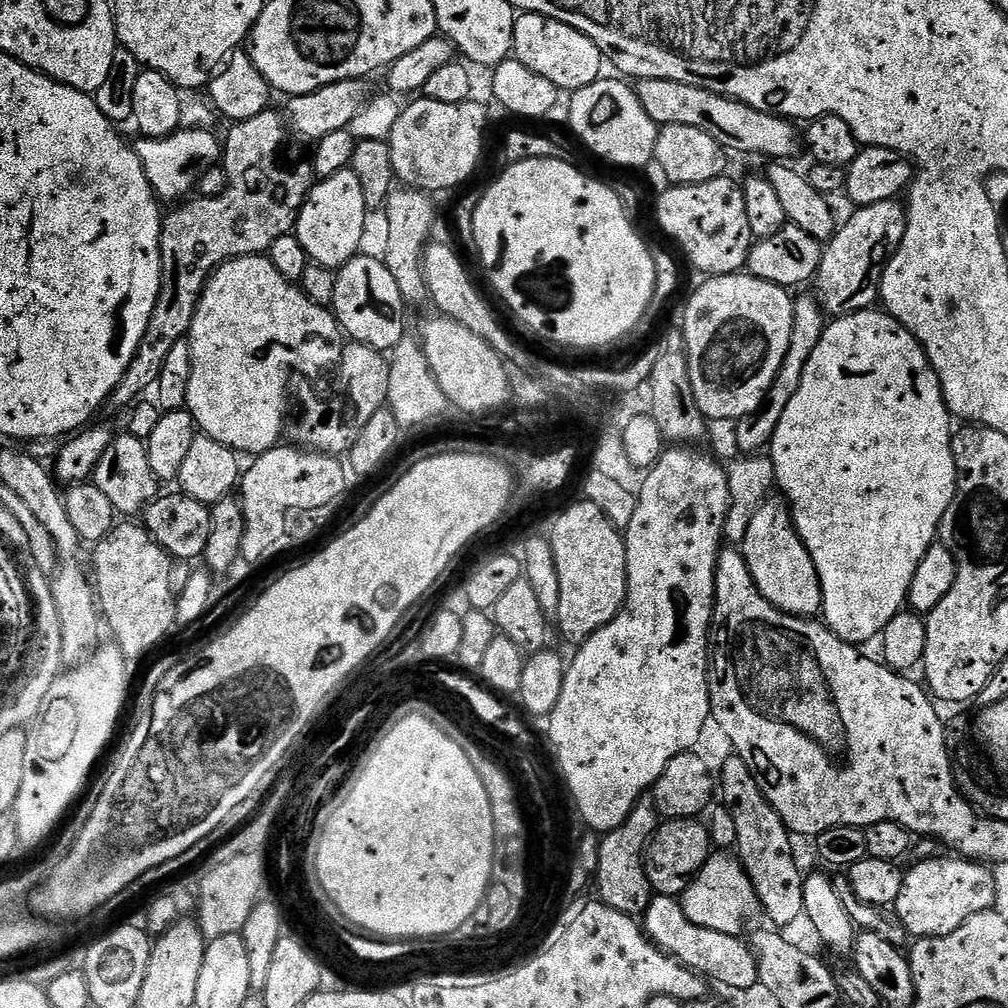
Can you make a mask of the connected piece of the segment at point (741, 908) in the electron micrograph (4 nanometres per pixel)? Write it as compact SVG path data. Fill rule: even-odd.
M716 850L709 855L682 894L682 903L686 918L690 918L694 926L706 926L706 930L718 930L718 934L731 936L740 936L743 928L762 912L760 899L743 864L728 850Z

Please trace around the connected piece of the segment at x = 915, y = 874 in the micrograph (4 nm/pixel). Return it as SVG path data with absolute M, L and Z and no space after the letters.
M924 858L904 872L902 890L894 905L894 915L909 937L945 936L962 926L974 914L989 911L996 900L996 880L983 863L967 858L936 860Z

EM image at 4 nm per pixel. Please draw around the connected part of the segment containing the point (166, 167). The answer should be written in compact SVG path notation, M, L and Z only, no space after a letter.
M187 128L166 138L157 140L140 138L137 139L138 142L135 141L134 147L146 170L146 178L161 201L176 200L172 202L180 202L191 197L197 191L202 177L211 168L215 168L221 163L221 137L219 140L214 133L207 132L204 128Z

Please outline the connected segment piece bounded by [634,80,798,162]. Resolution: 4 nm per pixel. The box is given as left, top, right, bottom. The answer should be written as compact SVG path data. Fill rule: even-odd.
M641 80L635 85L636 97L642 102L646 114L657 126L673 124L674 126L698 126L706 130L725 149L736 152L757 152L760 156L772 156L773 161L780 162L784 156L792 156L798 144L796 132L787 119L771 116L765 112L746 106L741 100L727 100L724 96L698 86L686 86L686 82L669 80ZM792 127L792 128L791 128Z

